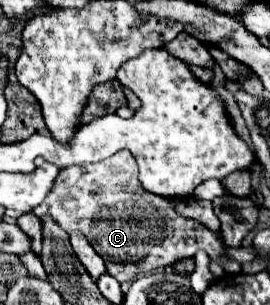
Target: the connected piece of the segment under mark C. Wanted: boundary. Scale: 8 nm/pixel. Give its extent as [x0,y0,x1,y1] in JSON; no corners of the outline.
[34,150,222,284]

